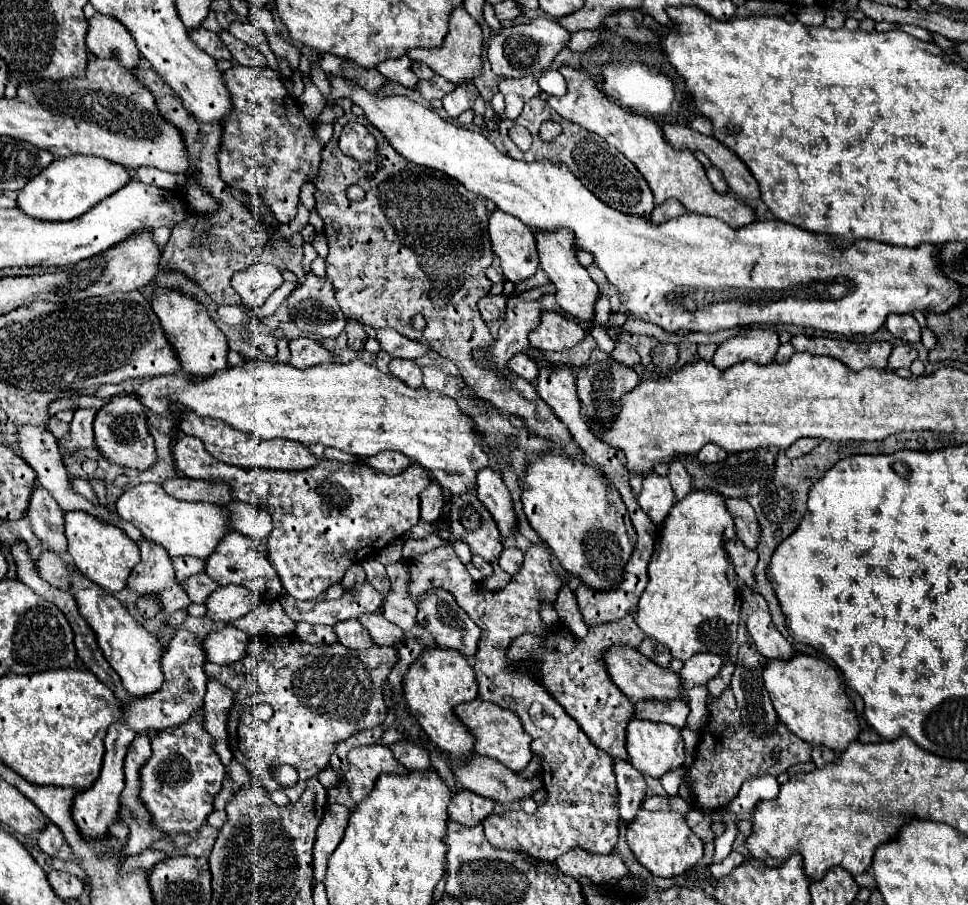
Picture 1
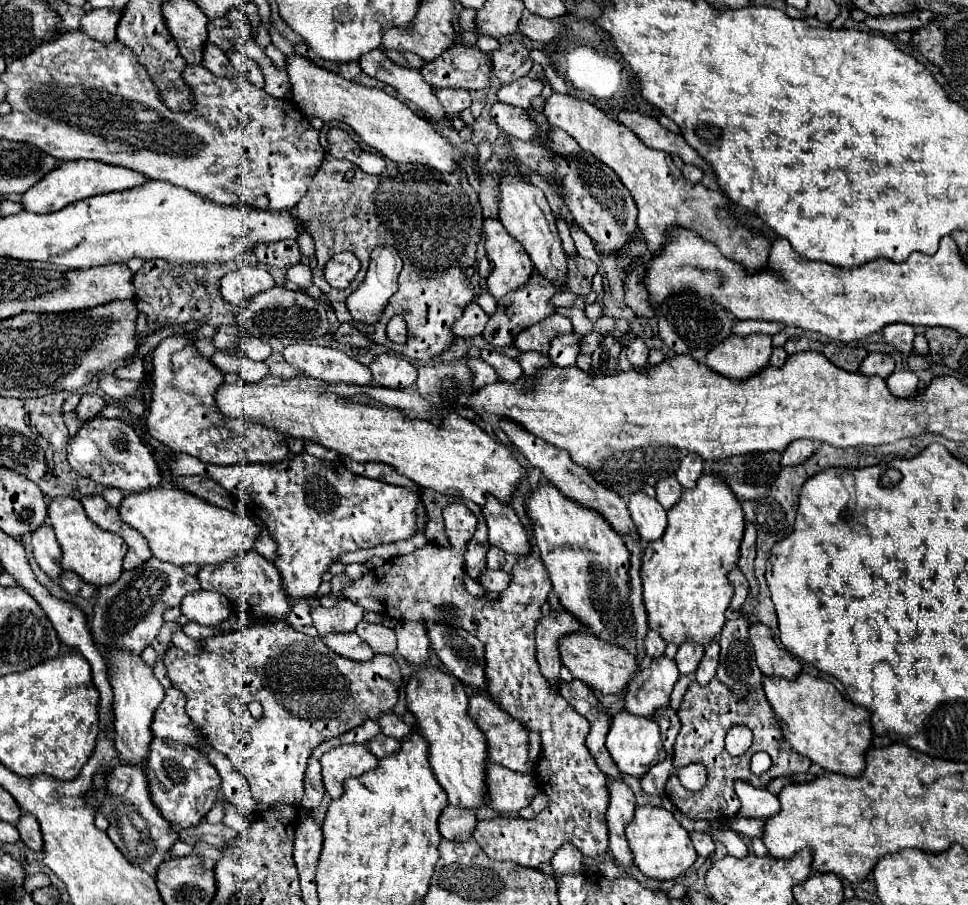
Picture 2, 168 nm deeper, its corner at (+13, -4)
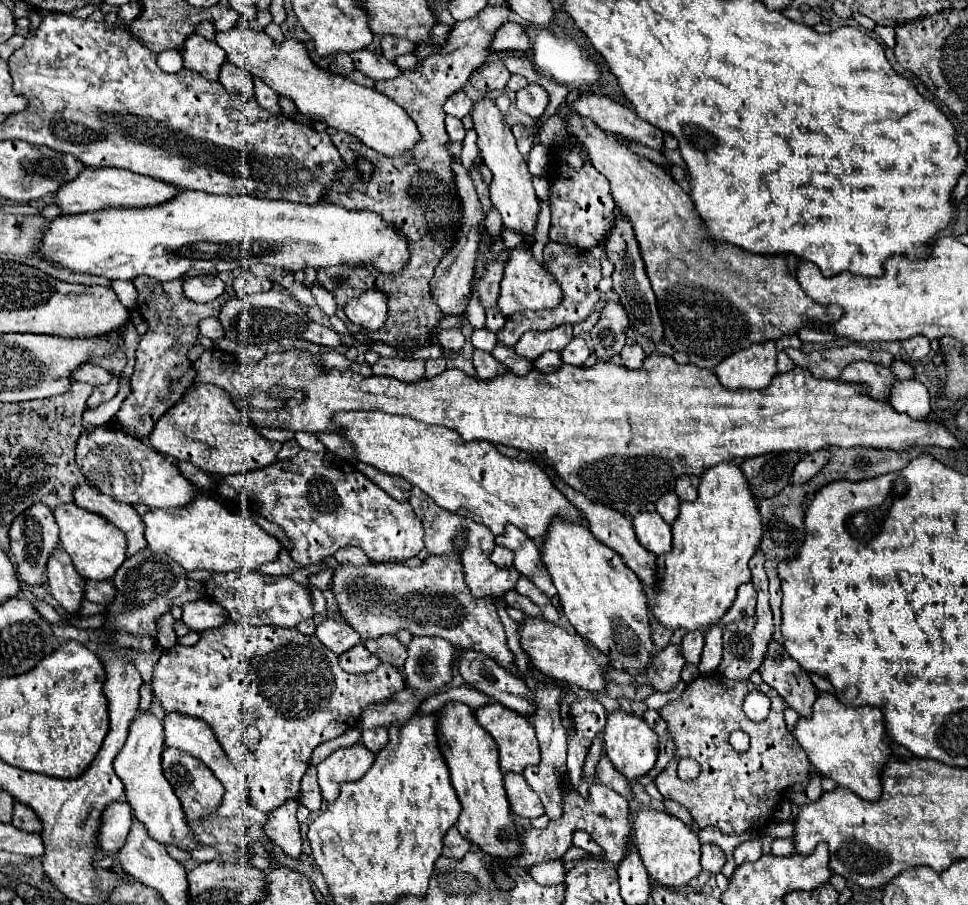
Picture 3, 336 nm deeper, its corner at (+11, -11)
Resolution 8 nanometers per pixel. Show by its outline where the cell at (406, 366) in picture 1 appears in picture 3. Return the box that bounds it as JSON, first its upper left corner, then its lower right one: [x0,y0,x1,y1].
[372,358,424,380]

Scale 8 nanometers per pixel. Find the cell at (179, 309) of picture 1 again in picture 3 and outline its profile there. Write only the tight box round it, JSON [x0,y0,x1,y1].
[150,384,282,474]

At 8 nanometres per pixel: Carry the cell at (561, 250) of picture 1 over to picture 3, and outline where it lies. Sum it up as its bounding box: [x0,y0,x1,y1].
[470,96,540,238]

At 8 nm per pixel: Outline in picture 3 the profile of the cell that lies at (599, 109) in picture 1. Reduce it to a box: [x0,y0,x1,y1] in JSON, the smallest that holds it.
[566,114,844,370]

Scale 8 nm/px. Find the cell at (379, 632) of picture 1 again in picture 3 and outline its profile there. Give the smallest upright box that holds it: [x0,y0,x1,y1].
[364,636,406,668]

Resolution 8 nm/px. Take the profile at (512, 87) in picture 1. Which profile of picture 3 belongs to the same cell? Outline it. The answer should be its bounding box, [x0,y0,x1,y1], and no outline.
[516,84,548,118]

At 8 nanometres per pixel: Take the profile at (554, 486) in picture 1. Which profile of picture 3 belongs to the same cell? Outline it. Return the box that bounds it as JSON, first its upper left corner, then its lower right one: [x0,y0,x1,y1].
[542,518,652,676]

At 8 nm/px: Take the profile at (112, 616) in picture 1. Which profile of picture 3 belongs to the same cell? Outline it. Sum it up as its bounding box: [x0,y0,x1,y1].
[114,712,198,852]

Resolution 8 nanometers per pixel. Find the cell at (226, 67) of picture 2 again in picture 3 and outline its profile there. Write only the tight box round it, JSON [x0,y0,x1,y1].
[220,62,254,96]

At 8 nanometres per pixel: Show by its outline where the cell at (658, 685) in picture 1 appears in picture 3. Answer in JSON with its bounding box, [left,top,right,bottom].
[518,618,608,694]

